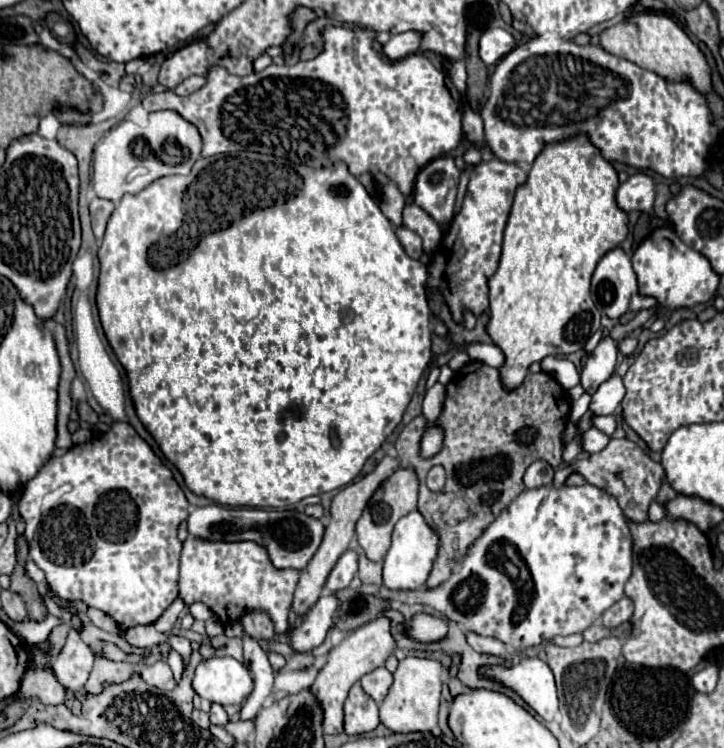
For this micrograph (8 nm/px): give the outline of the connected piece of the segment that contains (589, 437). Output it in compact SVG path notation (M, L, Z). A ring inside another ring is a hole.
M589 429L589 431L585 431L583 433L583 451L587 451L587 453L599 453L599 451L603 451L605 447L607 447L607 443L609 443L609 435L605 435L603 431L599 431L599 429Z

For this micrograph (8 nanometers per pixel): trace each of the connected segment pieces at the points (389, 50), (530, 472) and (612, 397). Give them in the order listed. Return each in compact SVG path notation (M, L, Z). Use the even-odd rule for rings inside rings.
M407 31L407 33L399 33L399 35L393 35L389 39L389 43L383 45L383 51L385 55L391 59L391 61L399 61L411 53L417 53L419 49L419 33L415 31Z
M535 461L529 465L523 481L525 481L525 487L531 489L531 487L541 487L541 485L551 485L553 475L555 475L555 469L551 469L547 461Z
M613 375L609 381L605 381L591 397L591 405L589 405L589 411L593 415L613 415L621 403L625 395L625 387L623 387L623 381Z

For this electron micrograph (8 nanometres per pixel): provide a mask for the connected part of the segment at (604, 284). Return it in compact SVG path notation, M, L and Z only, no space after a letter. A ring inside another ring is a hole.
M621 247L609 251L599 261L599 265L597 265L595 273L593 273L593 279L591 279L591 297L593 297L595 305L597 305L597 309L601 313L605 313L607 317L611 317L611 319L619 319L627 311L635 311L637 313L641 309L649 309L649 307L658 304L653 297L643 297L639 293L637 277L635 277L635 271L631 267L631 259Z

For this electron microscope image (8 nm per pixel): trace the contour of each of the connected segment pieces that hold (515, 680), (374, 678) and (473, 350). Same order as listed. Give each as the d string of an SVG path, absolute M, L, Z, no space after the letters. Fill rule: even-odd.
M527 657L513 667L483 667L483 673L517 691L545 721L553 721L559 711L555 677L545 661Z
M379 667L377 671L371 671L361 677L363 691L367 695L371 695L375 699L375 703L381 703L387 697L391 685L393 685L393 675L385 667Z
M465 343L465 351L469 355L469 359L481 361L489 367L501 367L503 365L503 353L489 343Z

